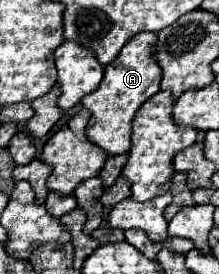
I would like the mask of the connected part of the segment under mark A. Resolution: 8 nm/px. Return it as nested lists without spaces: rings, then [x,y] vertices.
[[[138,33],[134,35],[120,51],[114,63],[104,67],[104,79],[96,91],[82,99],[82,105],[92,113],[86,135],[88,139],[102,147],[110,155],[120,155],[130,151],[132,119],[140,105],[160,91],[160,65],[156,61],[156,33]]]

